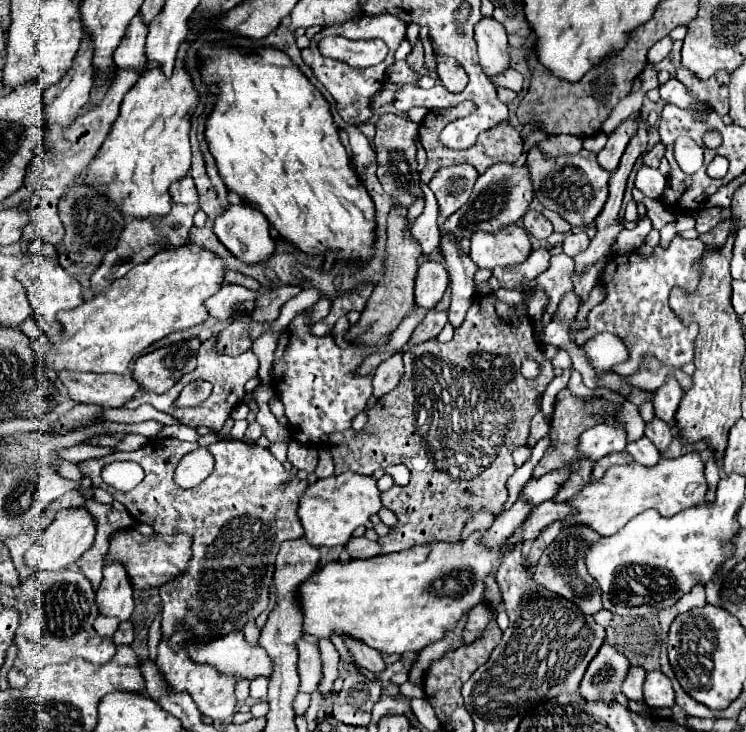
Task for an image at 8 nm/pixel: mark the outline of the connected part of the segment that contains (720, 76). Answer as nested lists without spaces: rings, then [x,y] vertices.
[[[680,66],[680,68],[676,70],[676,78],[678,78],[688,90],[692,90],[692,94],[696,94],[696,98],[714,102],[714,110],[718,112],[719,116],[723,117],[729,113],[728,82],[730,82],[730,76],[728,76],[724,70],[718,72],[716,76],[712,76],[710,80],[702,82],[702,80],[698,80],[690,70],[686,70],[686,68]]]

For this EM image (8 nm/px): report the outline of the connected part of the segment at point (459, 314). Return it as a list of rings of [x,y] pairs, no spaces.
[[[442,240],[440,248],[442,248],[444,260],[446,260],[446,270],[452,280],[452,302],[448,308],[448,320],[452,326],[460,326],[474,300],[472,278],[474,278],[478,266],[452,240]]]

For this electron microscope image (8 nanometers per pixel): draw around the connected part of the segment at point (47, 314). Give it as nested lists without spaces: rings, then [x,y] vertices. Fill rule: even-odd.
[[[32,256],[32,260],[28,264],[24,264],[22,270],[18,270],[16,278],[26,286],[28,300],[32,306],[32,316],[34,316],[38,328],[48,336],[50,342],[58,342],[64,334],[64,328],[56,320],[56,314],[64,308],[76,308],[76,306],[84,304],[84,294],[82,294],[80,282],[76,278],[72,278],[58,262],[52,262],[44,256]]]

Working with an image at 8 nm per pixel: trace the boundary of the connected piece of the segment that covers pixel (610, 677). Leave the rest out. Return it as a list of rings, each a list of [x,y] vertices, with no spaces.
[[[604,640],[604,646],[600,646],[596,658],[592,658],[580,682],[580,696],[588,698],[588,702],[614,702],[628,666],[628,658],[620,654],[608,640]]]

